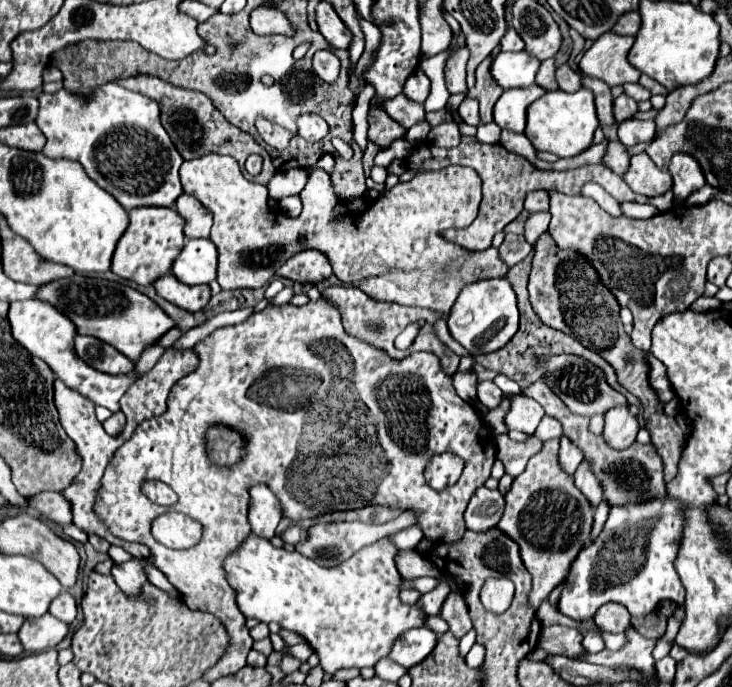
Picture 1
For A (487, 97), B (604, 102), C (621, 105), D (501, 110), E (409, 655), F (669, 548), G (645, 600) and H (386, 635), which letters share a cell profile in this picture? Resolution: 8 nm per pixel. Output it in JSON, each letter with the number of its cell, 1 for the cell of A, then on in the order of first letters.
{"A":1,"B":2,"C":3,"D":4,"E":5,"F":6,"G":6,"H":7}

